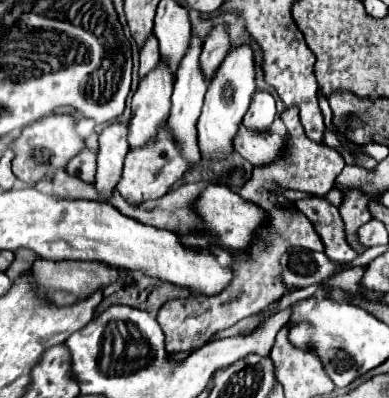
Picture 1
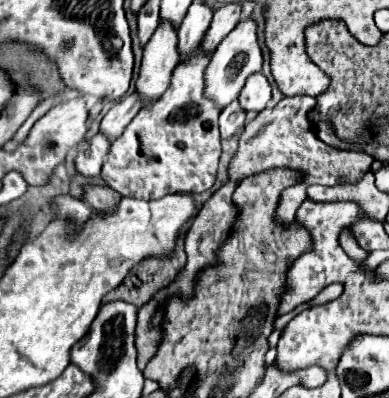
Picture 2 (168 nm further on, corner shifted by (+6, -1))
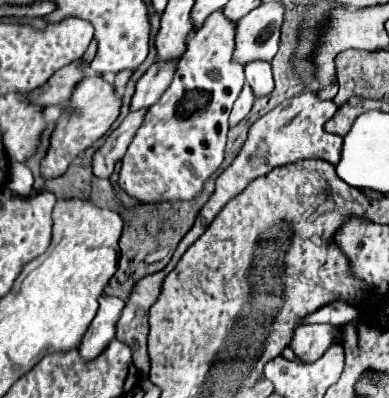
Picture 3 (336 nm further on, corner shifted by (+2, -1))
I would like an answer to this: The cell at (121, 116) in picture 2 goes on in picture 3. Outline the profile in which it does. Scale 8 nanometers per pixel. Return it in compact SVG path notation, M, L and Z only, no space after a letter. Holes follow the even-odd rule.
M176 62L174 64L152 64L148 68L148 72L136 82L136 92L130 100L130 112L134 110L146 110L152 104L156 104L156 100L160 100L160 96L166 92L172 76L176 70Z

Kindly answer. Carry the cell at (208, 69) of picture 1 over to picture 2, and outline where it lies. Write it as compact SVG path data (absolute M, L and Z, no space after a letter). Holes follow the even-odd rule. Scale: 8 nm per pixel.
M238 2L222 6L214 12L214 20L212 20L212 24L204 36L204 44L202 44L202 48L206 52L212 52L216 48L216 44L220 44L220 40L238 24L240 12L242 12L242 4L238 4Z

